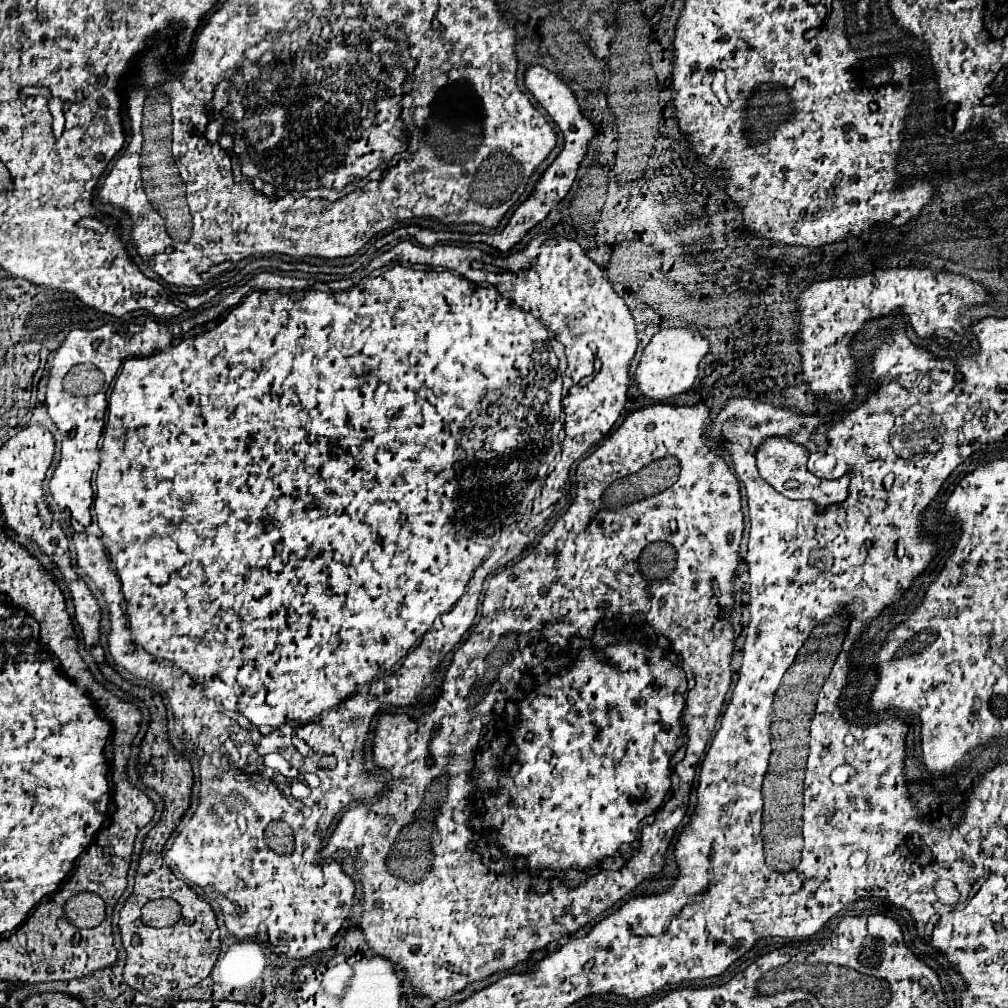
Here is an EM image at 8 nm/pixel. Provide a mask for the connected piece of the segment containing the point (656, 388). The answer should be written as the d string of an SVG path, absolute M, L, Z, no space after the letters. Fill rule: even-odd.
M692 328L660 330L644 348L642 360L636 368L636 382L640 392L650 400L666 400L686 392L694 384L698 376L698 364L708 354L708 350L710 350L710 344L706 338L700 336L698 330L692 330ZM670 370L672 370L672 376L670 376Z

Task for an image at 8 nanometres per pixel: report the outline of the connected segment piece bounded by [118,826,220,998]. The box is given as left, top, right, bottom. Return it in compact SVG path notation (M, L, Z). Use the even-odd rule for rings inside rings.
M156 826L150 830L148 840L144 844L142 850L142 868L136 874L136 884L134 884L134 892L130 894L130 898L126 900L126 904L120 910L120 934L122 934L122 944L128 952L128 960L126 960L126 968L124 968L124 978L128 982L130 988L154 996L154 998L168 998L174 996L178 992L182 992L188 986L196 986L200 980L204 980L210 970L216 964L218 952L220 952L220 938L218 938L218 926L216 926L216 914L210 908L208 902L200 900L196 896L196 892L184 884L182 880L178 880L170 868L164 864L158 868L150 868L146 864L162 864L162 860L156 856L160 854L162 846L154 844L150 838L168 838L172 832L176 830L176 826ZM152 898L172 898L182 906L182 920L178 924L174 924L172 928L162 928L162 930L154 930L148 928L140 922L140 908L150 902Z

